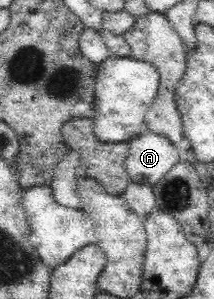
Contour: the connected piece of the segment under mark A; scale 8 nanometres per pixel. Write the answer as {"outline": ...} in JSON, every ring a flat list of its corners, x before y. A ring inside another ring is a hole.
{"outline":[[147,130,128,141,129,150,125,162,125,171,130,180,137,184,153,186,161,177,165,176,172,166,182,160,184,155,179,153,168,136]]}

